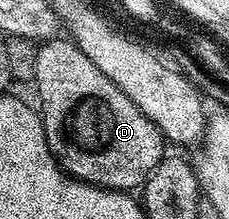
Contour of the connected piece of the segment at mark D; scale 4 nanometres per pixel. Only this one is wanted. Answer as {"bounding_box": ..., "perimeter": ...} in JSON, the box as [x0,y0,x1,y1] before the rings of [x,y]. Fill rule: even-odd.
{"bounding_box":[34,38,166,192],"perimeter":[[[53,38],[45,40],[36,49],[36,61],[34,62],[34,70],[36,71],[34,88],[40,95],[40,104],[38,103],[38,111],[44,121],[44,133],[48,139],[48,145],[56,158],[56,163],[61,165],[69,176],[84,180],[88,184],[96,184],[99,188],[114,188],[117,192],[128,192],[136,190],[143,185],[148,176],[158,166],[158,162],[166,155],[166,141],[164,135],[160,133],[160,128],[154,126],[154,122],[150,122],[150,118],[146,118],[146,114],[142,114],[142,110],[138,110],[138,106],[134,106],[134,102],[130,102],[130,98],[126,98],[126,94],[122,94],[122,90],[118,90],[118,86],[114,86],[110,82],[110,78],[106,78],[106,74],[102,74],[102,70],[98,70],[98,66],[94,66],[94,62],[90,62],[90,58],[86,58],[86,54],[82,54],[82,50],[77,44],[72,43],[71,39]],[[68,132],[77,132],[82,139],[88,140],[81,148],[76,148],[76,144],[72,140],[68,140]]]}

